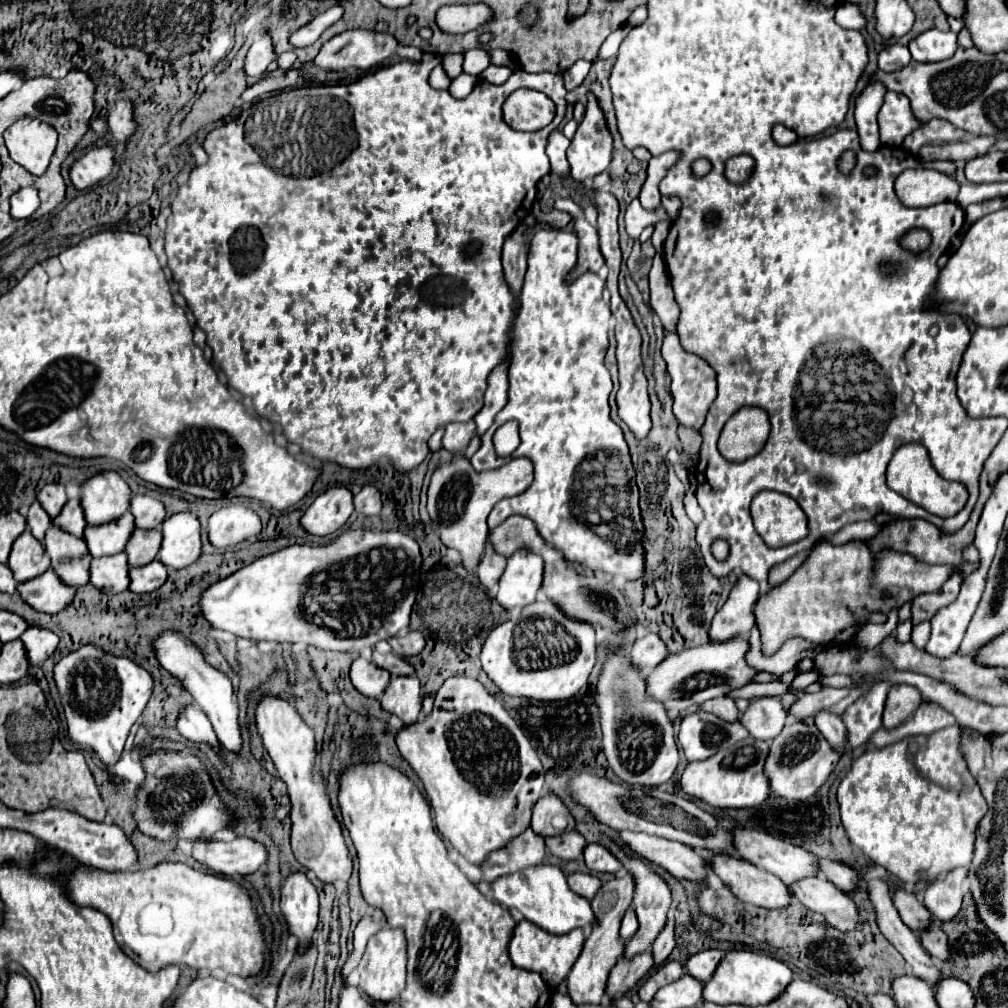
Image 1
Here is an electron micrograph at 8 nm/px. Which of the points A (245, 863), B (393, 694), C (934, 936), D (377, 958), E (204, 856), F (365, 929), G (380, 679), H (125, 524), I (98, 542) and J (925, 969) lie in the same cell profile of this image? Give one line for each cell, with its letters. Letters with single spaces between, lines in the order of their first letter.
A E
B
C
D
F
G
H I
J

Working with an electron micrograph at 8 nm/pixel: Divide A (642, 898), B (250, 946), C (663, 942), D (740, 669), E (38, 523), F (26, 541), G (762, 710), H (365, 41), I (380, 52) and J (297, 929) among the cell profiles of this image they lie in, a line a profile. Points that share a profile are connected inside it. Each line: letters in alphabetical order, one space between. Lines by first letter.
A
B
C
D
E
F
G
H I
J

